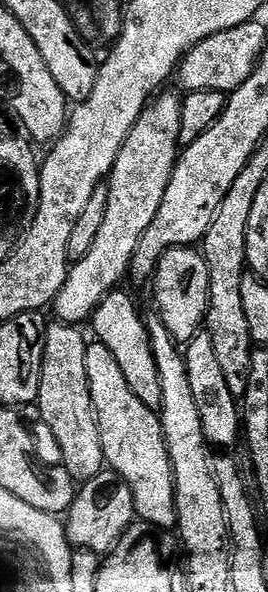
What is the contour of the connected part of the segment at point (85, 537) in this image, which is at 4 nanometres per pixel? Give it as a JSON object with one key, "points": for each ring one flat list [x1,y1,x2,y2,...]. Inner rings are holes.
{"points":[[102,470,76,489,73,505,63,520,66,538,74,549,86,548,89,552,108,554,121,540,121,535,135,523,136,516,131,486,127,486,117,472]]}

